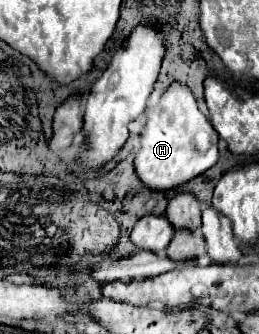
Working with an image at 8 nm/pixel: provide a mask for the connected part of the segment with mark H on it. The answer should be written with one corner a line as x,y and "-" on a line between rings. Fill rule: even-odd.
174,83
158,101
158,105
154,109
148,111
148,121
146,121
146,129
142,133
142,145
140,151
134,159
134,169
136,175
140,179
140,183
150,189
150,191
172,191
184,183
188,183
190,179
202,175
204,171
208,171
210,167
214,167
218,163
218,133
212,129
212,125
206,121
204,113
198,107
198,101
194,99
192,91
186,85
178,85

